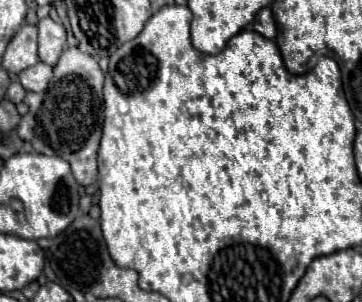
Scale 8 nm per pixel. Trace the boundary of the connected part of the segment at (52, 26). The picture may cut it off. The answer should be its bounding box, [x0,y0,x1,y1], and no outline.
[38,17,66,65]

